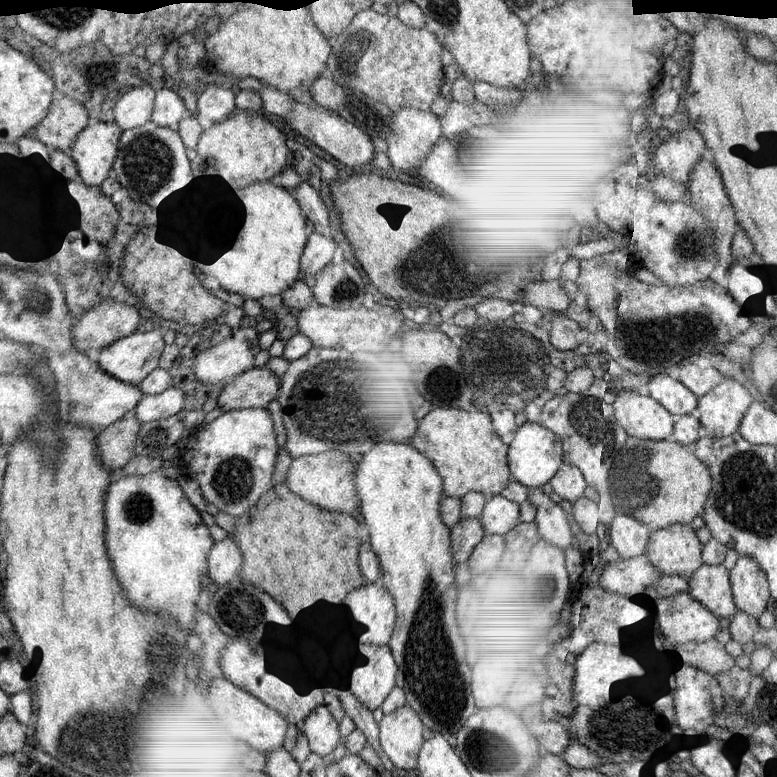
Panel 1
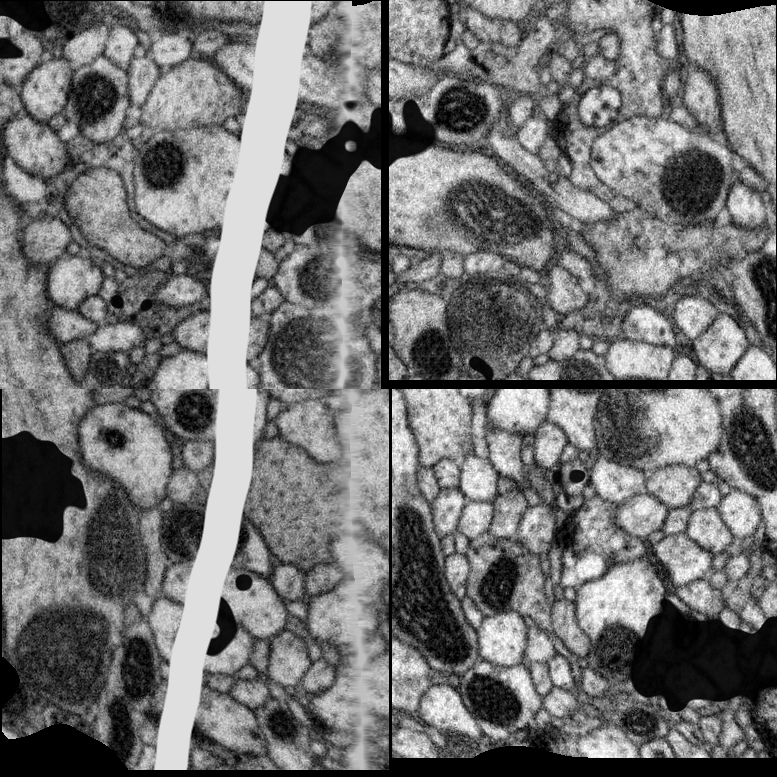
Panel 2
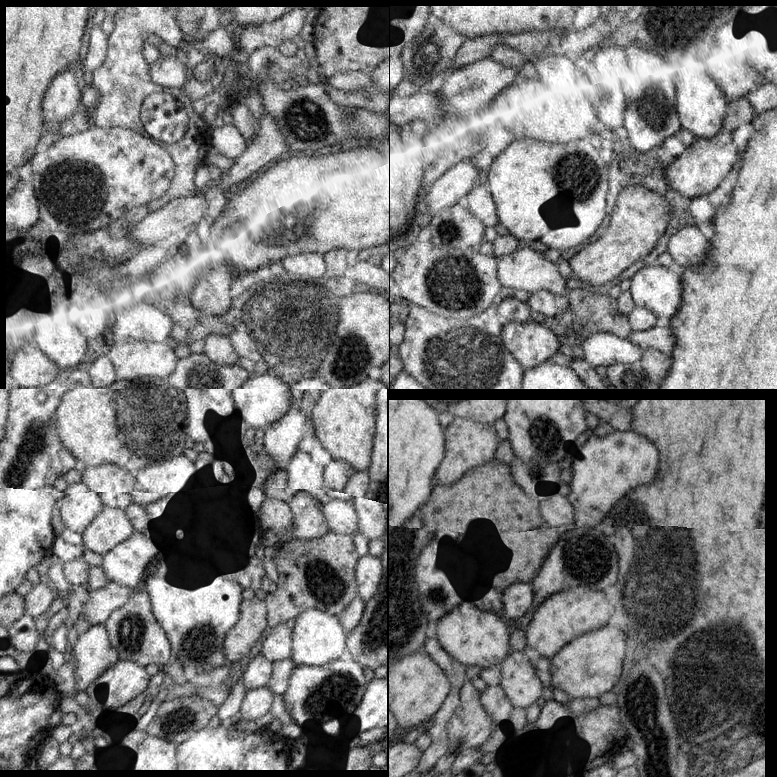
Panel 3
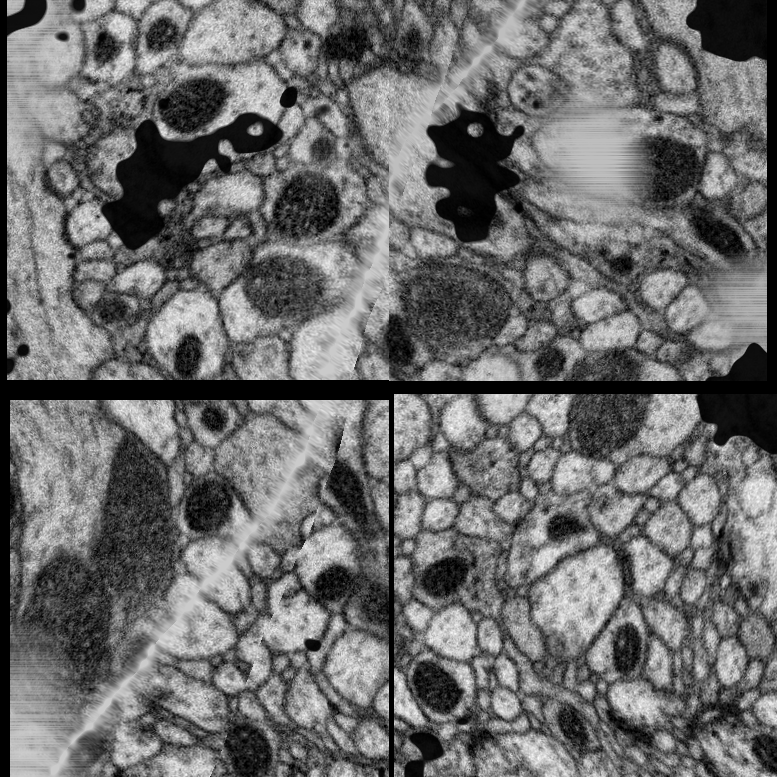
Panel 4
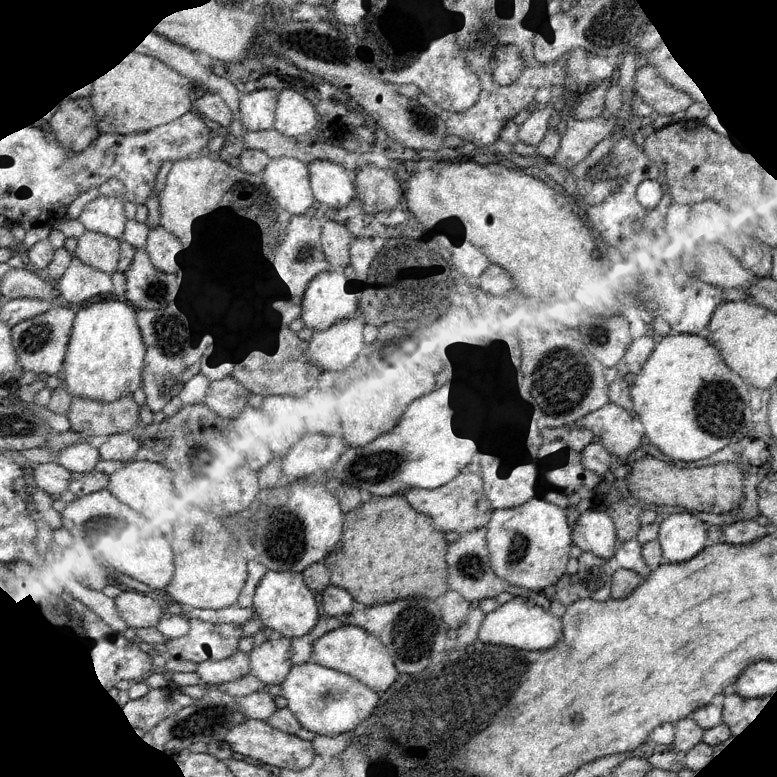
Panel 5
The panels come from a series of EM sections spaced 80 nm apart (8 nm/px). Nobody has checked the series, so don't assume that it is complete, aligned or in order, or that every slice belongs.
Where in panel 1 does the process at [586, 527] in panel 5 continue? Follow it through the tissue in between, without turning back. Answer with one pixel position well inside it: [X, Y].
[151, 408]

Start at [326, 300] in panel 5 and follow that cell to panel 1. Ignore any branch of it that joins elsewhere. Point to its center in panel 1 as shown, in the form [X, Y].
[535, 455]

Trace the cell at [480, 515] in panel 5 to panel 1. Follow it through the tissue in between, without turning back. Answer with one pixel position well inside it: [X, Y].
[322, 478]

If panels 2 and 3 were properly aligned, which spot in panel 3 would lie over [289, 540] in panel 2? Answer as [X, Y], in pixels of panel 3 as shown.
[520, 560]

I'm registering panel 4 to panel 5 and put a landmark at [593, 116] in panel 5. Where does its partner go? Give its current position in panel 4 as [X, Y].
[453, 4]

